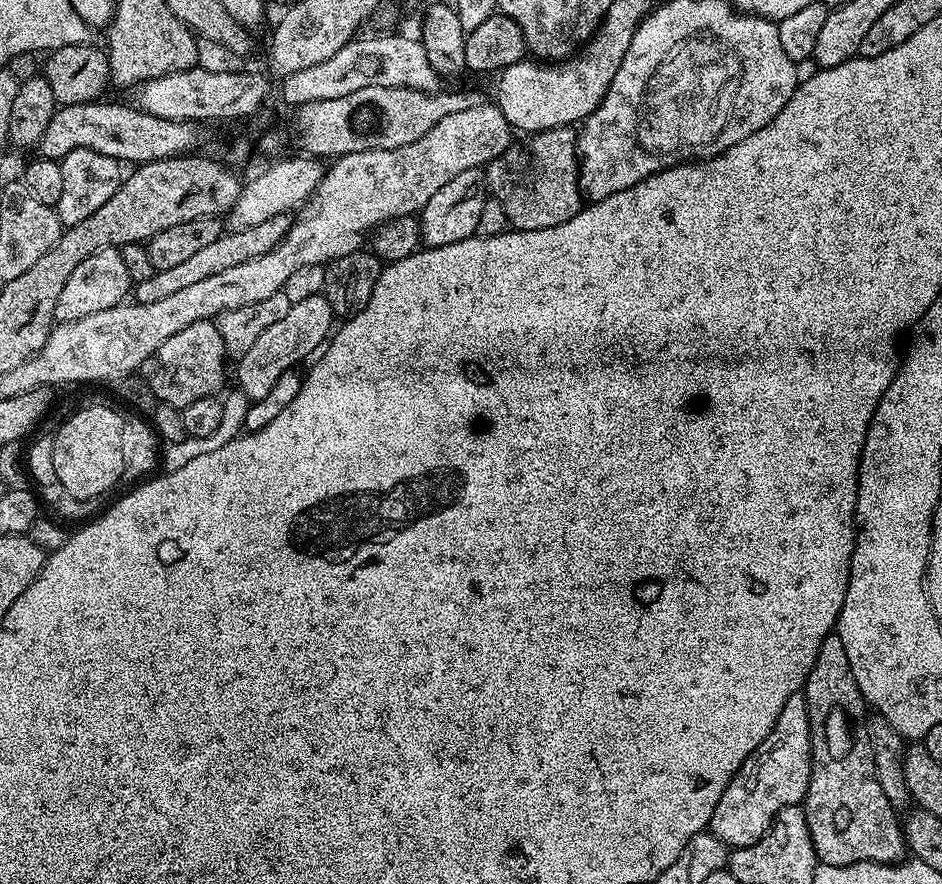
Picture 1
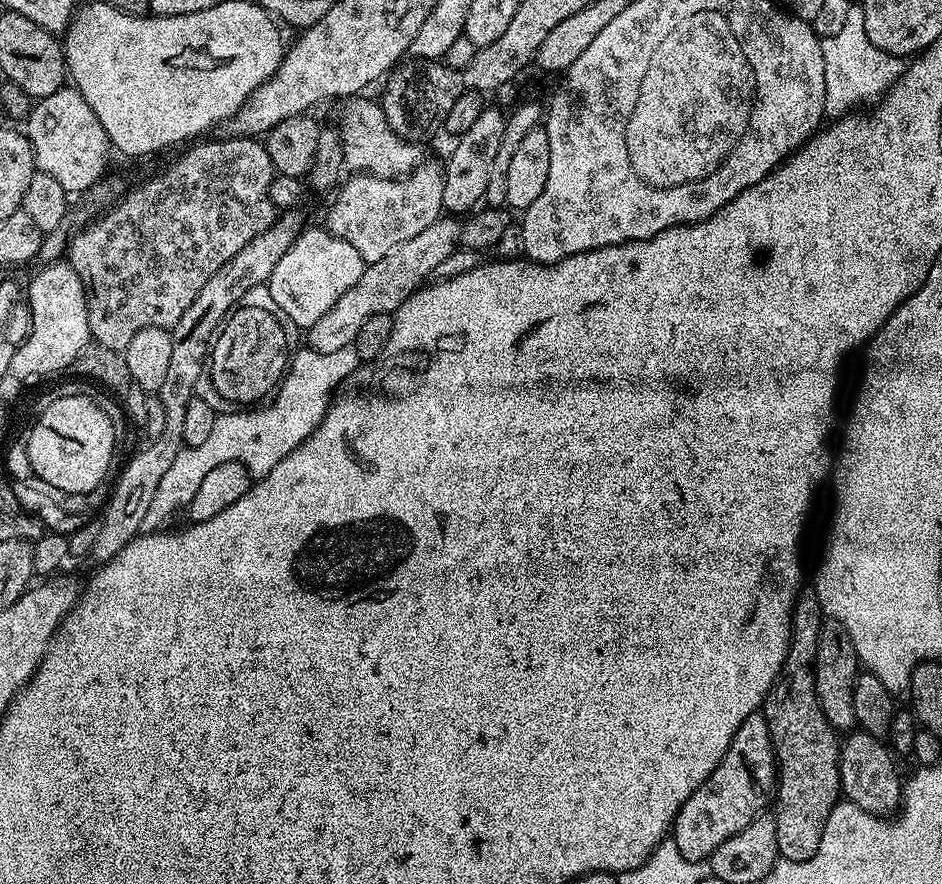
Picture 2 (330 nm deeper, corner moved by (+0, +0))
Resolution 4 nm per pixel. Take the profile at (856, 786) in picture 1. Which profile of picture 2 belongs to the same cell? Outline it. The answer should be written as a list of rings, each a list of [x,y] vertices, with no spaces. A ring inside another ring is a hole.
[[[801,591],[796,597],[796,606],[792,610],[792,641],[788,647],[788,657],[784,660],[784,668],[780,671],[780,679],[772,685],[772,690],[765,698],[762,711],[766,718],[766,726],[770,730],[772,748],[776,751],[778,779],[774,789],[774,815],[776,817],[776,833],[778,834],[778,850],[786,860],[806,860],[820,844],[822,830],[826,818],[830,818],[830,810],[841,799],[840,787],[840,746],[837,733],[828,724],[822,714],[820,703],[816,697],[816,655],[818,654],[818,634],[826,617],[820,611],[820,597],[815,591]]]

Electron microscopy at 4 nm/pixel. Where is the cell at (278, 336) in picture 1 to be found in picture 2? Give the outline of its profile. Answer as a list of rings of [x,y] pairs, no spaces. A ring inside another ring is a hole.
[[[442,214],[422,234],[414,234],[410,242],[402,242],[386,258],[378,258],[378,262],[365,267],[362,278],[338,302],[328,313],[321,318],[317,324],[307,329],[307,343],[316,352],[330,354],[334,350],[355,345],[358,330],[362,330],[362,325],[366,318],[374,318],[374,314],[392,314],[396,309],[406,302],[432,276],[434,266],[438,266],[445,258],[450,258],[450,254],[457,251],[460,239],[461,221],[452,214]]]

